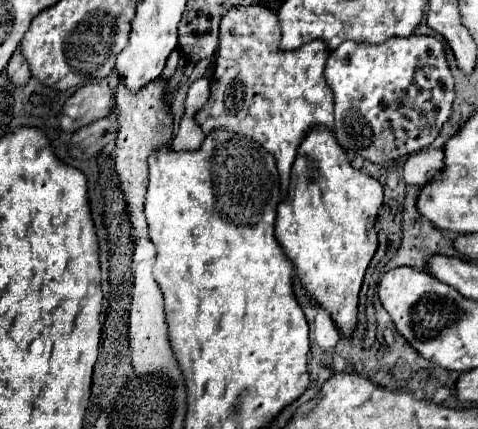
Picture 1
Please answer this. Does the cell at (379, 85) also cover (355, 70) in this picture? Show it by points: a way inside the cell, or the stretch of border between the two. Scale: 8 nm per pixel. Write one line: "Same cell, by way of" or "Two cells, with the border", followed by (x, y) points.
Same cell, by way of (370, 81), (362, 86)

